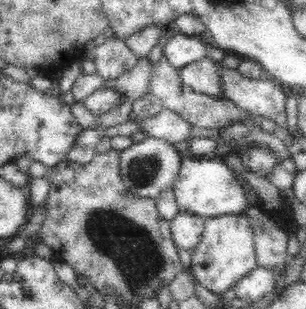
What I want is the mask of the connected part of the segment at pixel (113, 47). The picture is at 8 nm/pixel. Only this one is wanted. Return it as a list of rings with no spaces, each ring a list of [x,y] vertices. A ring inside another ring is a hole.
[[[113,36],[103,44],[95,46],[96,74],[104,80],[113,80],[125,70],[131,70],[137,64],[132,50],[121,39]]]

